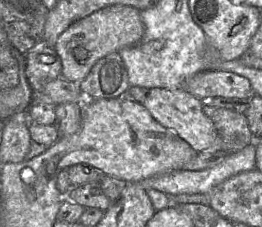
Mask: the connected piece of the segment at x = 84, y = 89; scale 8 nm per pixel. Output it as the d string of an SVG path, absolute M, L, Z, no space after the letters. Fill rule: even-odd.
M113 52L99 59L78 85L85 99L113 99L125 96L130 85L120 53Z

